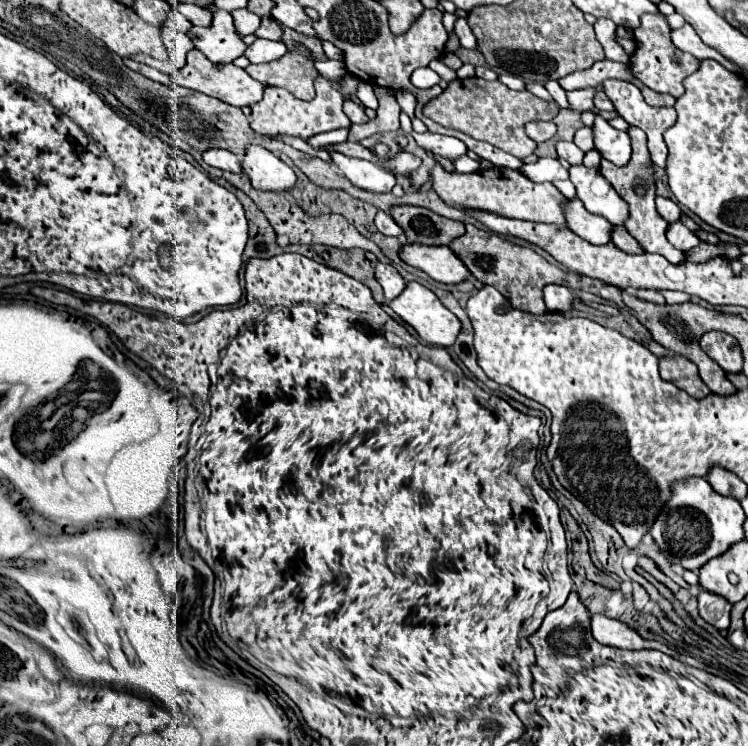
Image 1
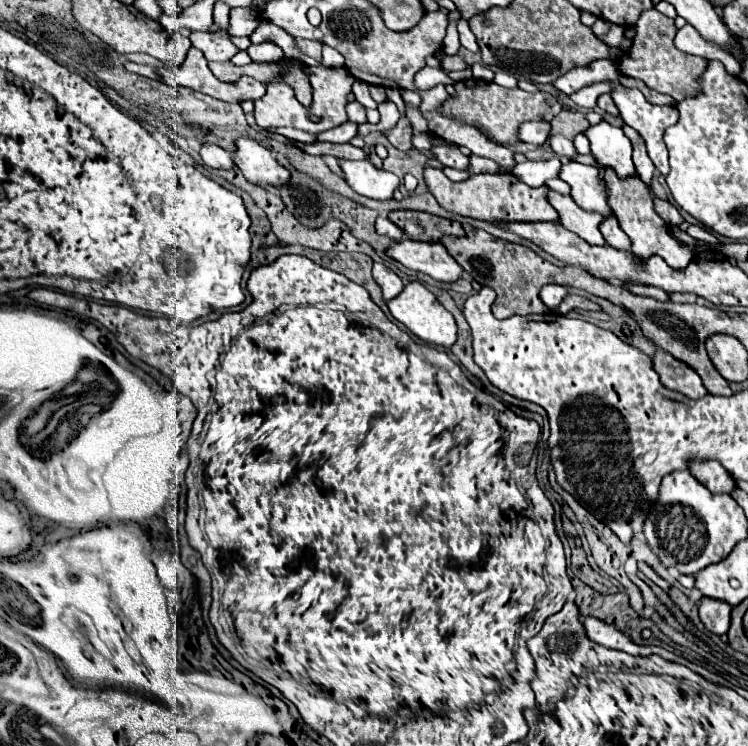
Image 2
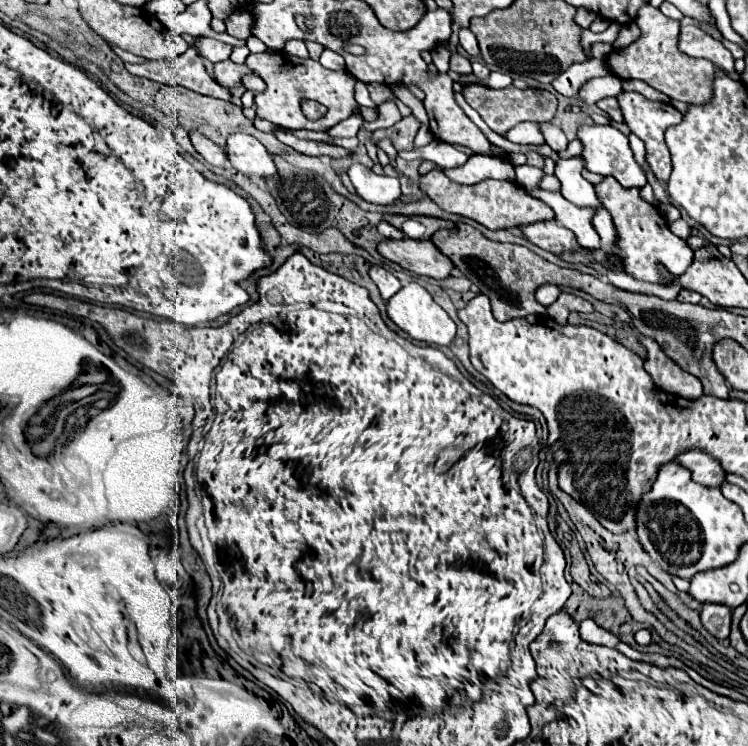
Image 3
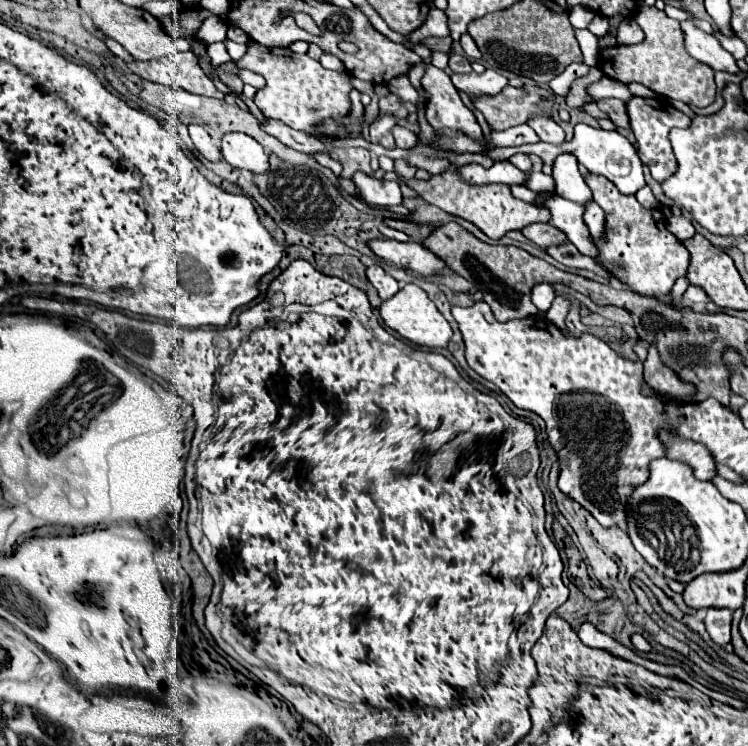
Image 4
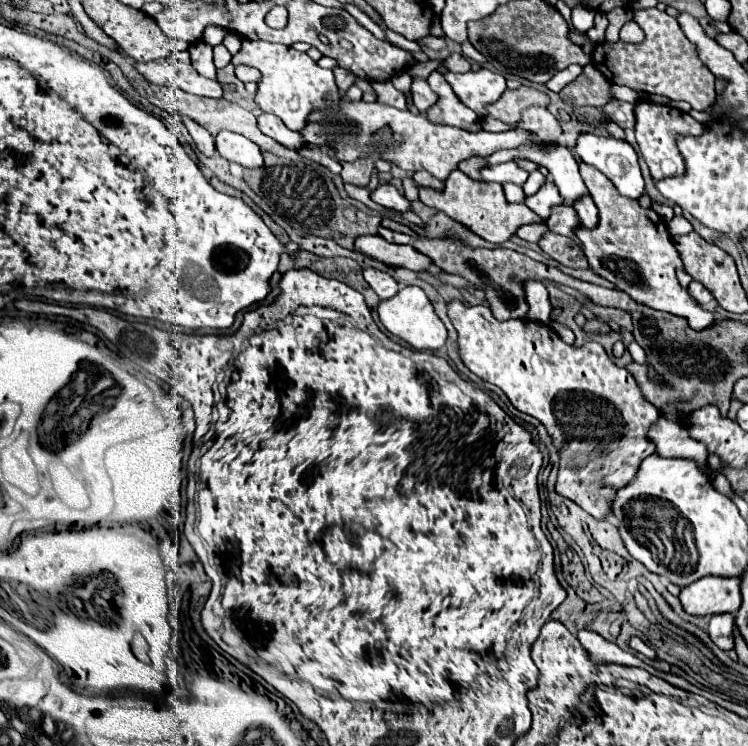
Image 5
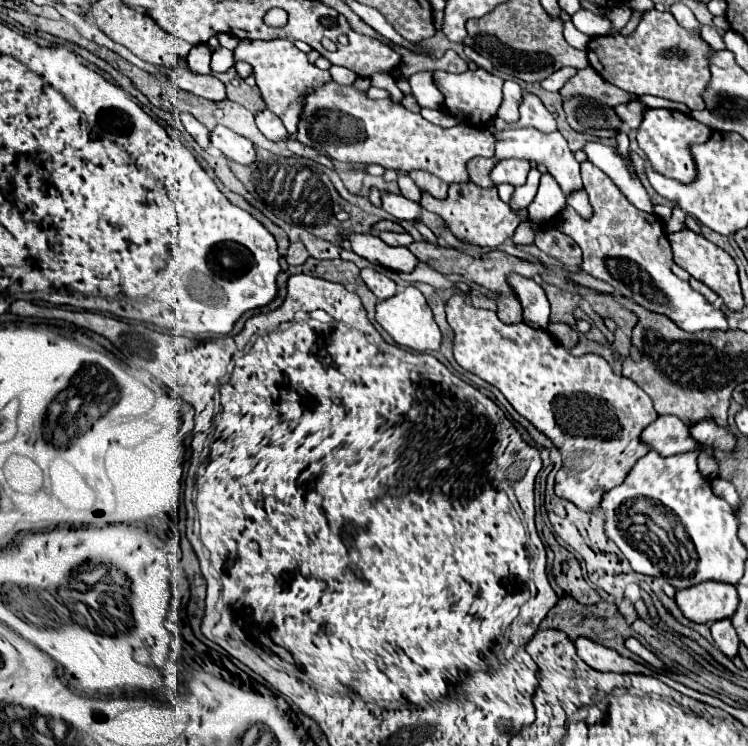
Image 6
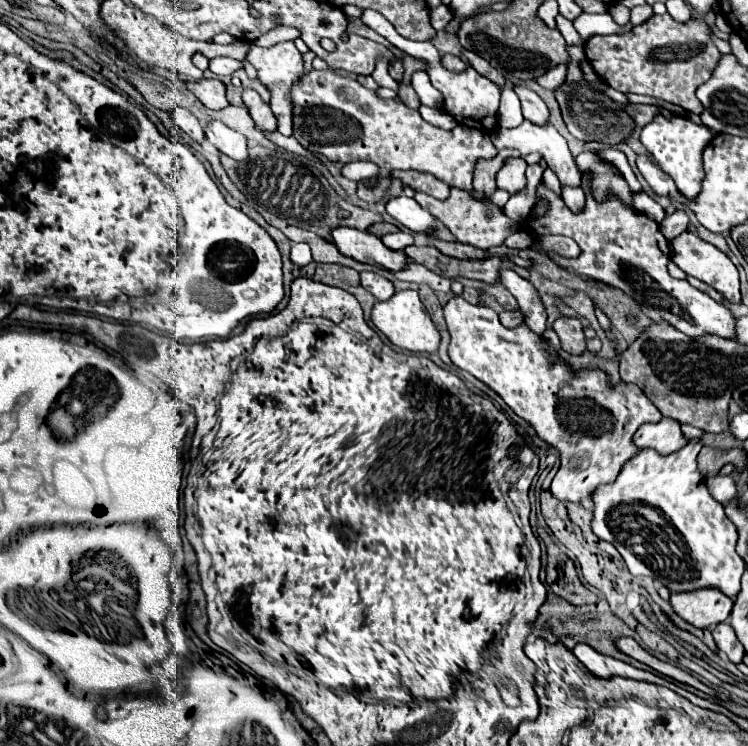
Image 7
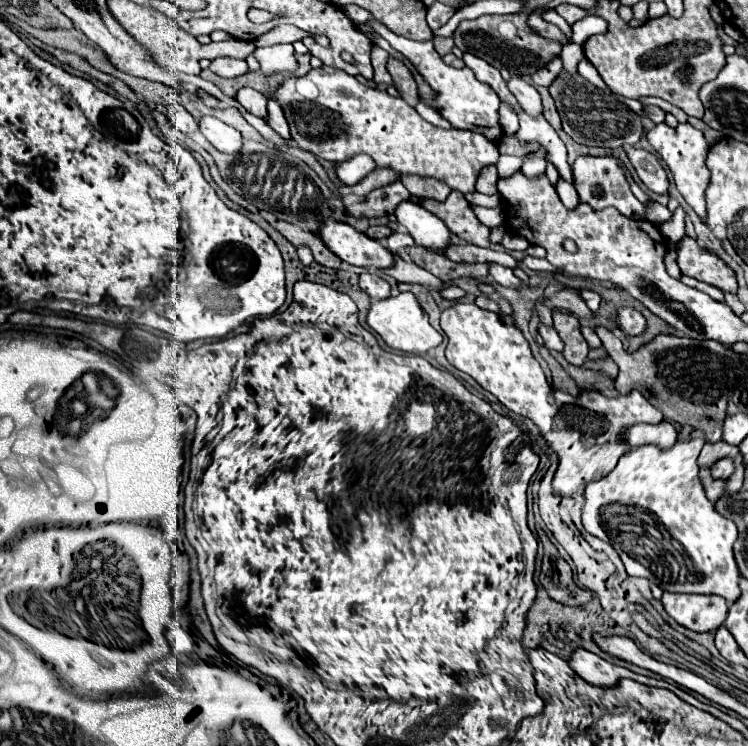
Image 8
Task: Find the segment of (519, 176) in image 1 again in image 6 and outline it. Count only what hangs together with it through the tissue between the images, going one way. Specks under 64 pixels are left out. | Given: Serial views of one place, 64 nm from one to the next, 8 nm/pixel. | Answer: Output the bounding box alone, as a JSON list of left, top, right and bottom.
[420,182,528,248]

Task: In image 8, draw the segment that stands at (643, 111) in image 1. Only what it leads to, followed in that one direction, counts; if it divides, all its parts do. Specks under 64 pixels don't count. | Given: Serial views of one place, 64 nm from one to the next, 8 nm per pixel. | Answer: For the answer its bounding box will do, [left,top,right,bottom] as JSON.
[646,122,708,220]

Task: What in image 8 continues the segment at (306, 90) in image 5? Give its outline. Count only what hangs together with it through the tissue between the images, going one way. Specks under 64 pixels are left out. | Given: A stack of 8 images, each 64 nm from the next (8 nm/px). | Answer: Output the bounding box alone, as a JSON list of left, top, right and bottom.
[254,44,298,138]

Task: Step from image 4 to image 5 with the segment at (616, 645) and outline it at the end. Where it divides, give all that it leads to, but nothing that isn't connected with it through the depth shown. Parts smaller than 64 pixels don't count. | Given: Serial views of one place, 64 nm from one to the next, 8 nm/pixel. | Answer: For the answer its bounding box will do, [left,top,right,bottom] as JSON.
[578,630,642,668]

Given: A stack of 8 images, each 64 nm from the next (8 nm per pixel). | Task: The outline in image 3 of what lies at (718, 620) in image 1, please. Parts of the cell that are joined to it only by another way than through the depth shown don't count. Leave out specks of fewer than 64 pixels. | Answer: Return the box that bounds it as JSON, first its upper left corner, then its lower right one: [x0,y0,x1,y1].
[700,604,732,640]

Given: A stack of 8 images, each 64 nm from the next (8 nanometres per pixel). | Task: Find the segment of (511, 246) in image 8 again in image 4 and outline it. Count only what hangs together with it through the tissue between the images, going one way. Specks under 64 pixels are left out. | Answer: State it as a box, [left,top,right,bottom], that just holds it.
[526,222,568,248]

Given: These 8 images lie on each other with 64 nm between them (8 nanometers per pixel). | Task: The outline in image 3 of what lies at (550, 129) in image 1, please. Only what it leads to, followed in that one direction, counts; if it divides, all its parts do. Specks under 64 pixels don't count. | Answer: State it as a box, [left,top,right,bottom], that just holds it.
[506,122,544,144]

